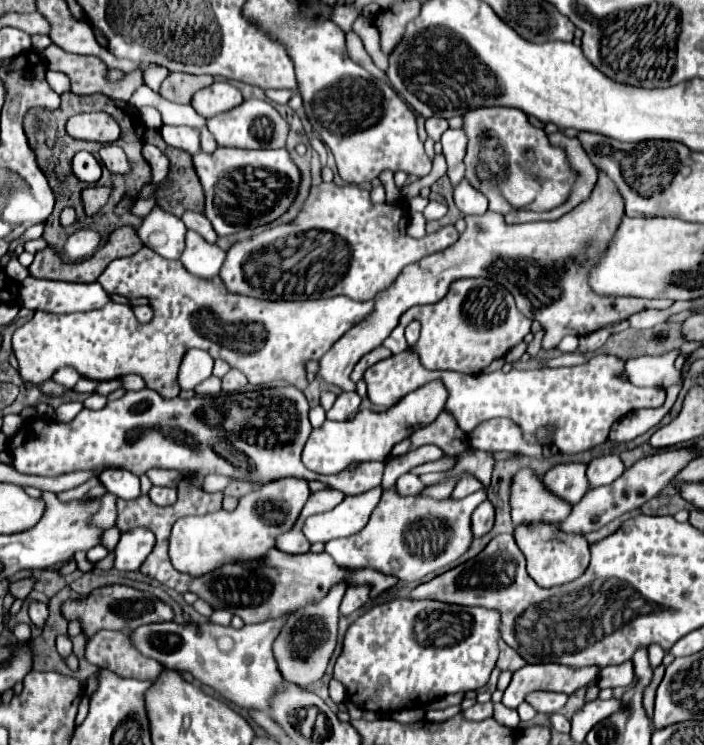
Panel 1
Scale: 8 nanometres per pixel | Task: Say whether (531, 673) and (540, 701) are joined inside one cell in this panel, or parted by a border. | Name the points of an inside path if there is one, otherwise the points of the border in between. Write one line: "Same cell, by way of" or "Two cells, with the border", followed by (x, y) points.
Two cells, with the border (525, 701), (526, 696), (528, 694), (534, 693), (538, 690), (545, 690), (548, 692), (559, 692), (569, 695)

